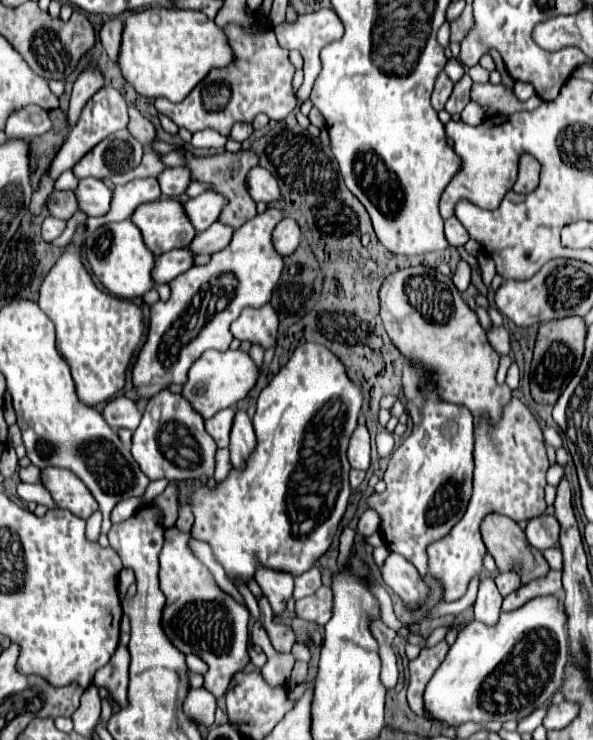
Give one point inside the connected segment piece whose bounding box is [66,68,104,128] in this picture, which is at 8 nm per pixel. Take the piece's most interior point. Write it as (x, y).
(88, 82)

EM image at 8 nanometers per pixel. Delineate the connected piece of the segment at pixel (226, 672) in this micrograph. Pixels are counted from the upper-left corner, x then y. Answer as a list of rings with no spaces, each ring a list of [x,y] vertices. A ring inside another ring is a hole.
[[[168,528],[164,534],[164,548],[160,552],[160,590],[166,596],[162,628],[180,652],[198,654],[208,664],[204,688],[216,698],[222,698],[228,692],[230,678],[250,662],[246,650],[250,614],[232,596],[218,588],[210,570],[192,556],[188,540],[190,532],[180,532],[178,528]]]

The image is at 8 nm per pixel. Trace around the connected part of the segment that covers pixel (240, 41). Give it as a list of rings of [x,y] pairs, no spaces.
[[[226,24],[222,32],[234,52],[234,60],[224,68],[212,68],[206,78],[198,82],[198,86],[178,104],[166,98],[156,98],[156,110],[190,132],[214,128],[222,136],[230,134],[234,122],[252,122],[260,112],[268,114],[272,120],[286,118],[298,104],[292,88],[296,68],[288,60],[288,50],[278,44],[274,30],[268,28],[262,32],[254,26],[246,32],[238,24]]]

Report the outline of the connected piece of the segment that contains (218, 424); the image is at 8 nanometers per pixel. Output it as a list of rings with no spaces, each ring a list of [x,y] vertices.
[[[226,408],[226,410],[218,410],[218,414],[214,414],[210,420],[204,422],[206,432],[214,438],[214,442],[220,448],[228,446],[228,438],[230,438],[230,422],[234,420],[234,408]]]

